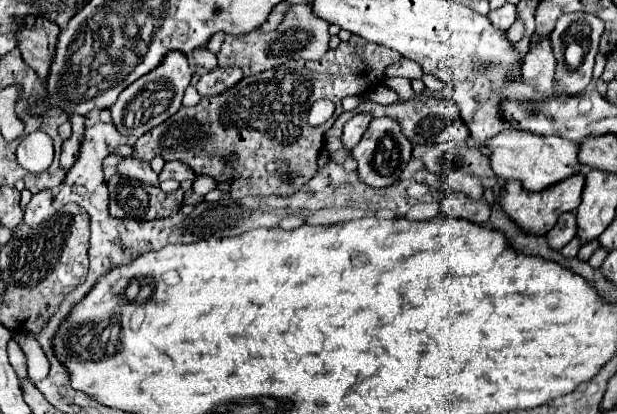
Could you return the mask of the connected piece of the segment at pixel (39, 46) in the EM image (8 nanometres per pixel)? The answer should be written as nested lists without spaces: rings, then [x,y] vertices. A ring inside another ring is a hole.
[[[27,17],[25,25],[19,29],[19,49],[23,59],[43,83],[47,83],[47,71],[51,71],[59,31],[61,29],[55,23],[43,17]]]

